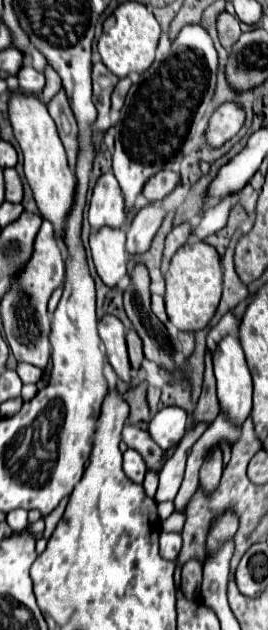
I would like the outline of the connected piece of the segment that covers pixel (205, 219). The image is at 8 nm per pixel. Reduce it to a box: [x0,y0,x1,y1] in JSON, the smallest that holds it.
[193,196,233,240]

